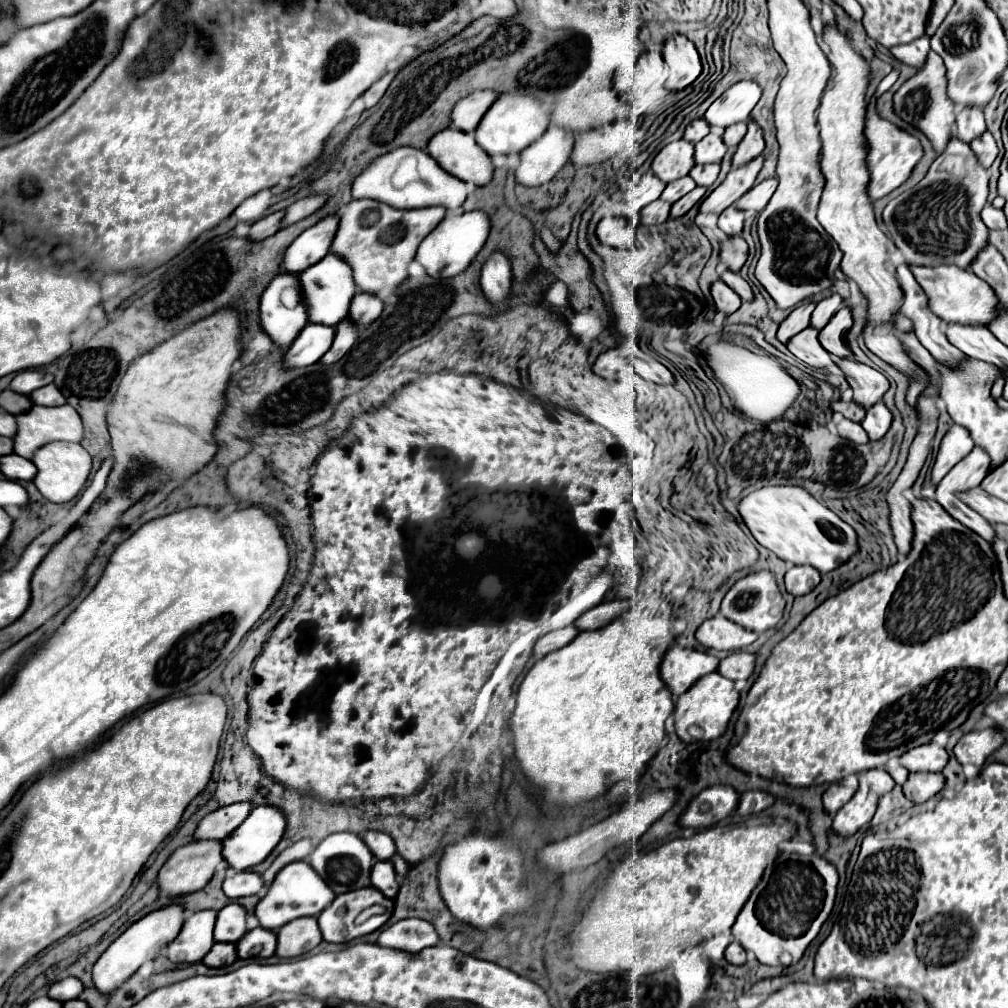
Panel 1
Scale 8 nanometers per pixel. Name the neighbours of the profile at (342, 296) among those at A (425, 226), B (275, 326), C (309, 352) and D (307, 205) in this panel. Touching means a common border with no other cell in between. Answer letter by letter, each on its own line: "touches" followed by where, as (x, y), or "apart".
A: touches (348, 265)
B: touches (305, 311)
C: touches (321, 324)
D: apart

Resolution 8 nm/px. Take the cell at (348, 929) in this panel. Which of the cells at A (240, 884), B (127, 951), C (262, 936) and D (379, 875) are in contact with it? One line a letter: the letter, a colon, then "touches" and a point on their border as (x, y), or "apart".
A: apart
B: apart
C: apart
D: touches (381, 892)

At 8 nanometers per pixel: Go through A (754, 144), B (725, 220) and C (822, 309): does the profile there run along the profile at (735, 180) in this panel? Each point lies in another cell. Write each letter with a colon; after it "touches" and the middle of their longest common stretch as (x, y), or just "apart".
A: touches (746, 163)
B: touches (726, 208)
C: apart

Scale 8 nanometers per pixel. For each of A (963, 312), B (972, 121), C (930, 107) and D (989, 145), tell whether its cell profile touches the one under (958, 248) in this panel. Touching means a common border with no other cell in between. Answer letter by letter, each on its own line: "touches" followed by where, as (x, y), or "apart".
A: touches (941, 265)
B: touches (962, 141)
C: touches (945, 147)
D: touches (976, 158)

